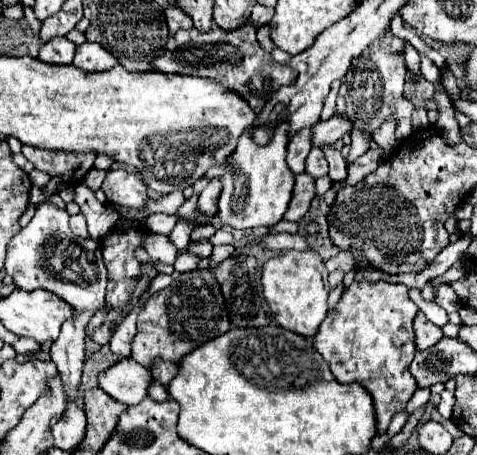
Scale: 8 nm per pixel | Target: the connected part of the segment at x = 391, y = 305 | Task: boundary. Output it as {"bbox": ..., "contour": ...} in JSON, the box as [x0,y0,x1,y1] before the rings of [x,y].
{"bbox":[314,282,418,434],"contour":[[[360,282],[352,284],[320,324],[314,336],[314,348],[330,364],[330,370],[340,384],[358,382],[374,398],[378,432],[384,434],[396,412],[402,412],[416,390],[416,380],[408,372],[414,358],[412,320],[418,306],[410,300],[404,284]]]}

